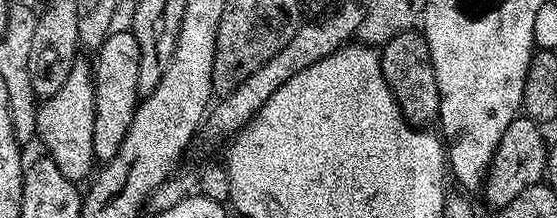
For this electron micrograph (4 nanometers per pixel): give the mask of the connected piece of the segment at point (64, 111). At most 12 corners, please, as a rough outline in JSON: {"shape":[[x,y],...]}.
{"shape":[[75,62],[36,109],[38,142],[76,185],[97,167],[95,76]]}

